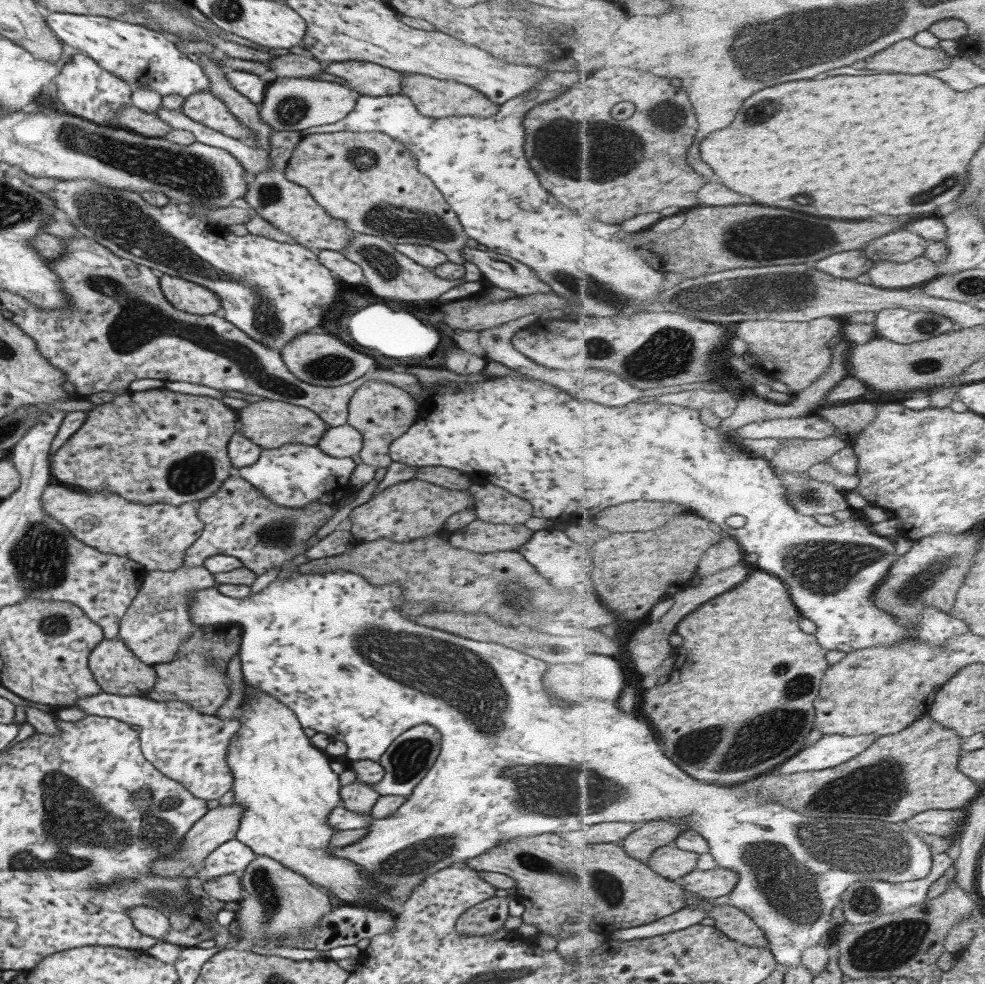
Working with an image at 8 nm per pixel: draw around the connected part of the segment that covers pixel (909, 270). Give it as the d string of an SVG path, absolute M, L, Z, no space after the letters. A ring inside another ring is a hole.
M925 256L905 264L881 261L874 263L868 274L871 284L879 288L909 289L910 286L929 283L940 277L941 275L937 274L937 264Z

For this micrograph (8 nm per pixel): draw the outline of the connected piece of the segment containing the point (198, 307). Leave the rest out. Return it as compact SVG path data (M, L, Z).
M160 274L158 278L160 292L176 310L189 315L207 315L220 313L221 303L218 296L193 282Z

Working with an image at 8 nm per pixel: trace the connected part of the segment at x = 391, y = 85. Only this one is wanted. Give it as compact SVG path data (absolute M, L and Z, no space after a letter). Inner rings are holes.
M363 61L331 62L324 72L345 81L359 95L383 96L400 94L402 74Z

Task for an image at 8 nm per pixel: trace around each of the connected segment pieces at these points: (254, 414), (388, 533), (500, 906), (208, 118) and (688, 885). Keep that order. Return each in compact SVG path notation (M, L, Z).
M269 399L247 403L245 407L235 410L235 413L237 415L235 430L261 449L274 449L287 443L316 446L320 436L329 427L309 409Z
M422 480L401 481L375 492L365 503L349 512L350 534L356 542L374 541L385 537L407 542L435 533L442 533L442 524L460 510L473 506L473 498L463 490L449 490Z
M497 889L493 895L483 902L474 904L458 916L454 929L460 936L491 934L503 926L508 915L508 895L506 890Z
M200 90L184 98L180 108L192 121L216 130L228 137L247 142L252 140L252 130L243 126L217 97L209 91Z
M717 866L713 870L696 869L684 876L683 881L687 892L709 900L733 893L740 883L740 876L738 872Z

